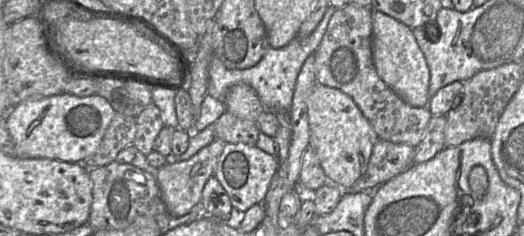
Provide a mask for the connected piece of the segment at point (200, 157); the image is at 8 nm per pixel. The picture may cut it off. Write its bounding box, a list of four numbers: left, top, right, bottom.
[156,138,226,218]

